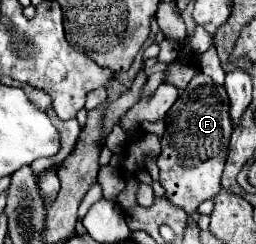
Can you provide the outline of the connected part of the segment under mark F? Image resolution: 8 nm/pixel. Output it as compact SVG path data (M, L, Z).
M199 72L193 76L193 80L187 84L185 90L179 92L179 98L175 100L175 104L171 106L171 110L165 116L165 124L167 130L161 138L161 156L157 158L157 166L159 166L159 182L167 192L169 202L173 202L175 206L181 206L185 212L195 212L197 206L203 200L213 198L219 192L219 178L223 172L223 164L227 160L227 152L229 152L229 138L233 132L233 120L229 114L229 96L225 92L223 86L211 86L205 84L209 82L209 78Z

